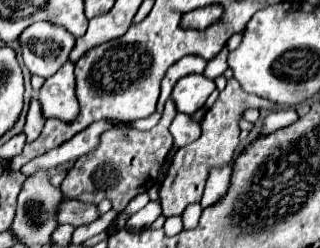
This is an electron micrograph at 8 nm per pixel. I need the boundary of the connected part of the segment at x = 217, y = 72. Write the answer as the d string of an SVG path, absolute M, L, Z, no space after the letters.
M224 47L222 49L222 53L220 53L220 57L214 57L214 61L210 61L208 65L206 65L206 71L204 71L204 77L208 77L208 79L216 79L216 77L220 77L226 69L228 69L228 65L226 65L226 57L228 57L228 49Z

